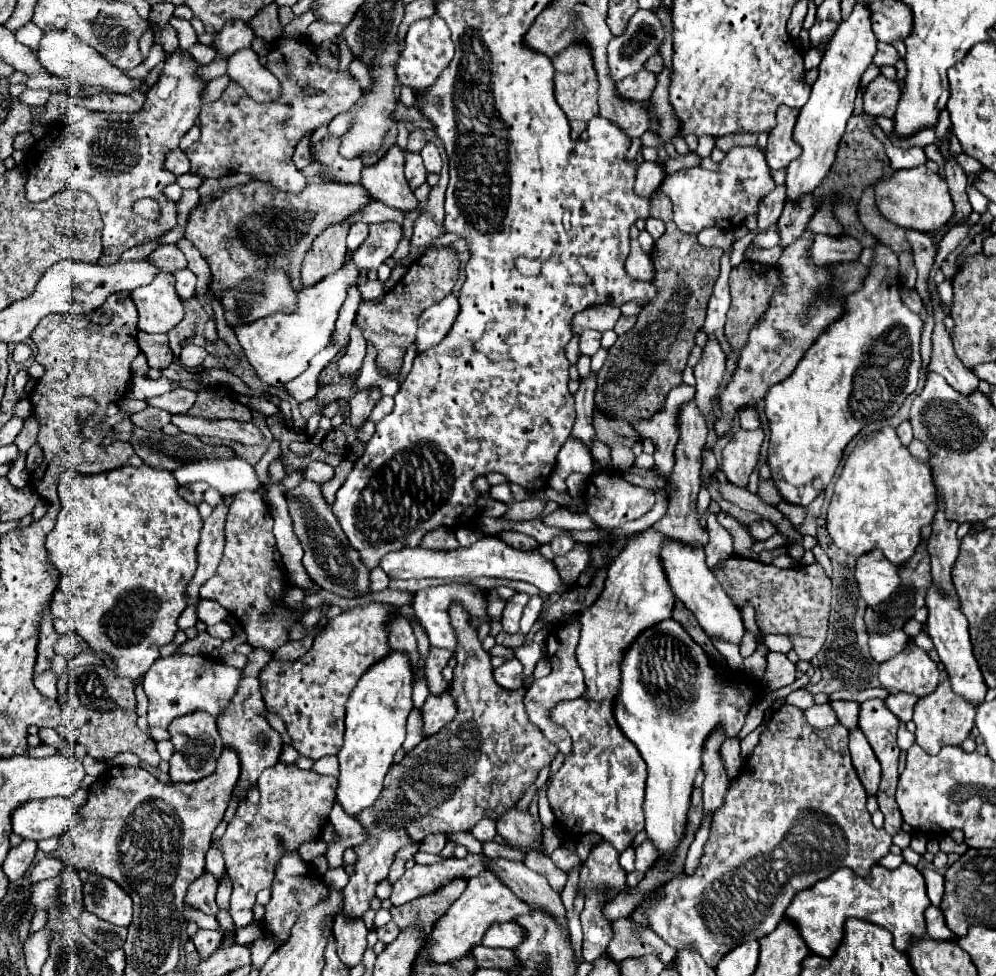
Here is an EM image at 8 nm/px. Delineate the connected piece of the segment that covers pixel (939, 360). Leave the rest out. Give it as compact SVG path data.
M932 296L932 300L934 300L934 320L936 320L936 328L934 328L934 336L932 336L932 344L934 344L932 362L930 362L928 370L944 376L946 382L956 392L960 392L964 396L970 396L970 394L976 392L980 380L970 370L966 370L962 366L962 362L958 360L958 356L954 354L952 340L950 340L950 336L948 336L944 324L942 324L944 314L940 310L940 304L938 304L936 296Z

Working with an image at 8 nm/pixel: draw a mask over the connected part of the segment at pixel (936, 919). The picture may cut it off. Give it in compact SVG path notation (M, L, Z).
M934 906L926 908L924 918L926 918L926 930L928 930L930 938L934 938L934 940L952 940L954 938L954 934L944 924L944 916L942 916L940 908L934 908Z

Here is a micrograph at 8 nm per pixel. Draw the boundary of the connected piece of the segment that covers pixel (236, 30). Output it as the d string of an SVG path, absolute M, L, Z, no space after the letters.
M230 20L230 24L224 24L224 28L216 34L212 40L212 48L216 48L216 58L228 58L236 50L250 48L254 40L254 30L248 26L248 22Z

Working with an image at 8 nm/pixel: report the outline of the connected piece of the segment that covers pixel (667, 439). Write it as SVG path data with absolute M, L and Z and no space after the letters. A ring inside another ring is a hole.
M680 384L672 388L672 392L666 398L664 410L650 420L634 420L632 426L642 438L650 438L656 446L654 452L654 470L656 476L664 478L666 486L662 488L666 494L670 494L670 476L674 466L674 444L678 442L678 410L680 404L694 398L694 386Z

